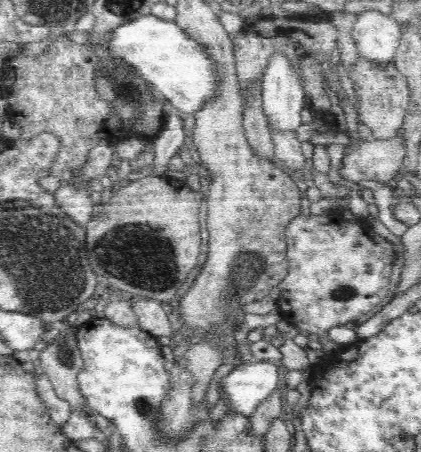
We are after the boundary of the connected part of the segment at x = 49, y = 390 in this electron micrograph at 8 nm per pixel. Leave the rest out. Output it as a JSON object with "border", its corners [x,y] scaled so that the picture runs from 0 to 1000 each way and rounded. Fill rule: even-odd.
{"border":[[[50,803],[50,810],[64,823],[81,825],[86,834],[88,867],[95,872],[97,885],[105,896],[116,907],[119,925],[138,940],[154,940],[154,934],[164,927],[169,903],[164,903],[164,892],[143,883],[124,856],[124,847],[116,836],[95,825],[90,812],[81,803]]]}

